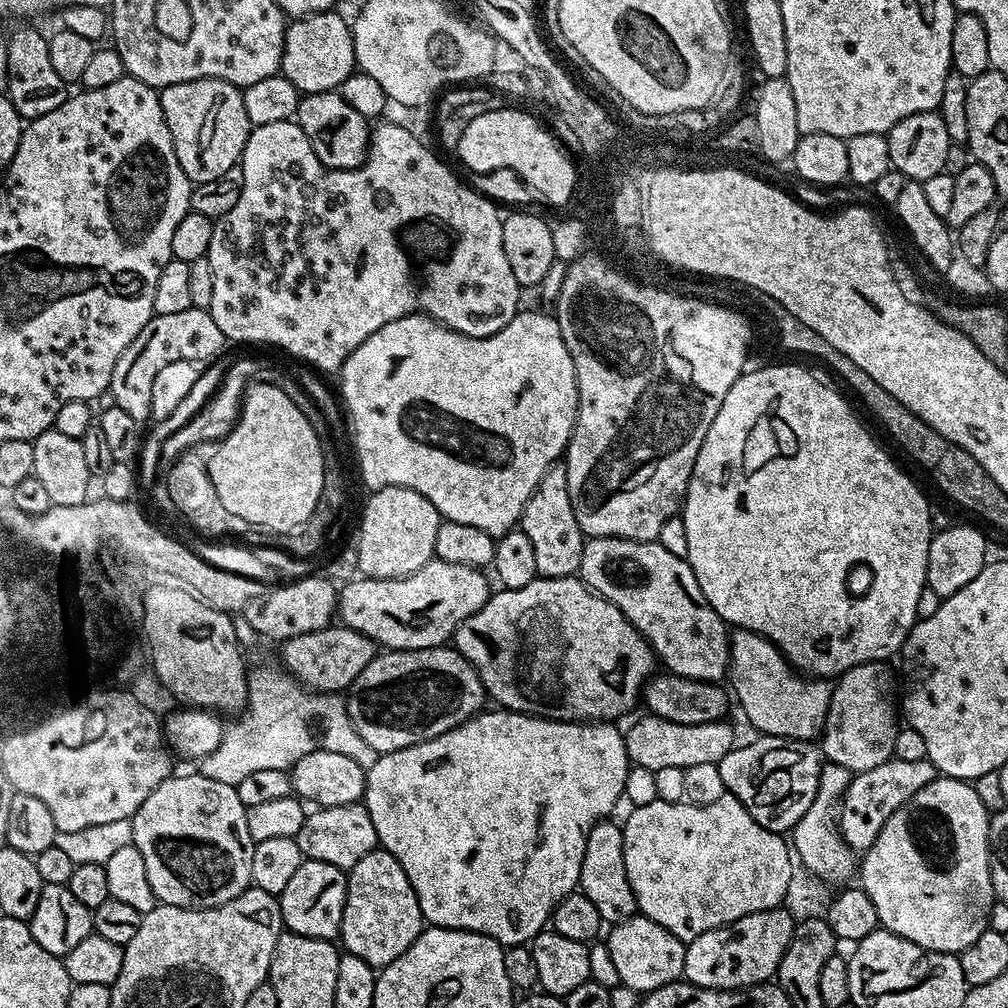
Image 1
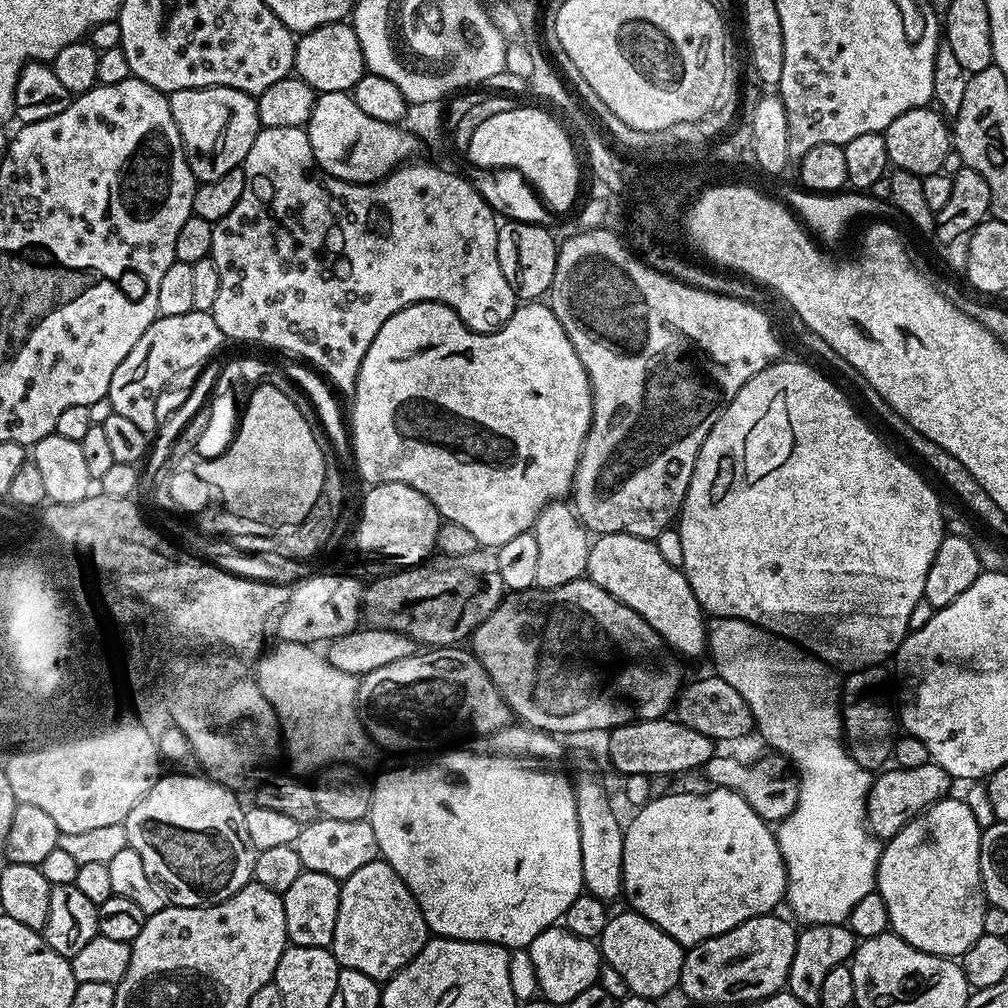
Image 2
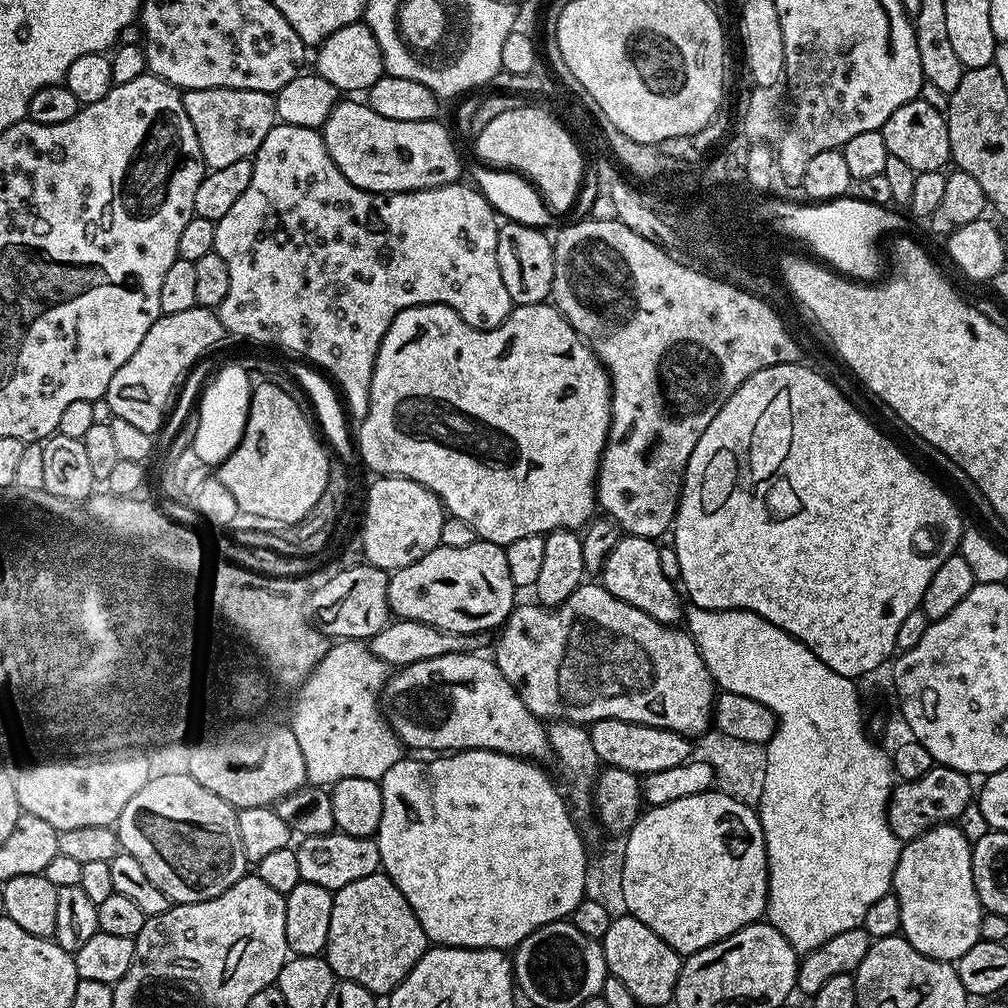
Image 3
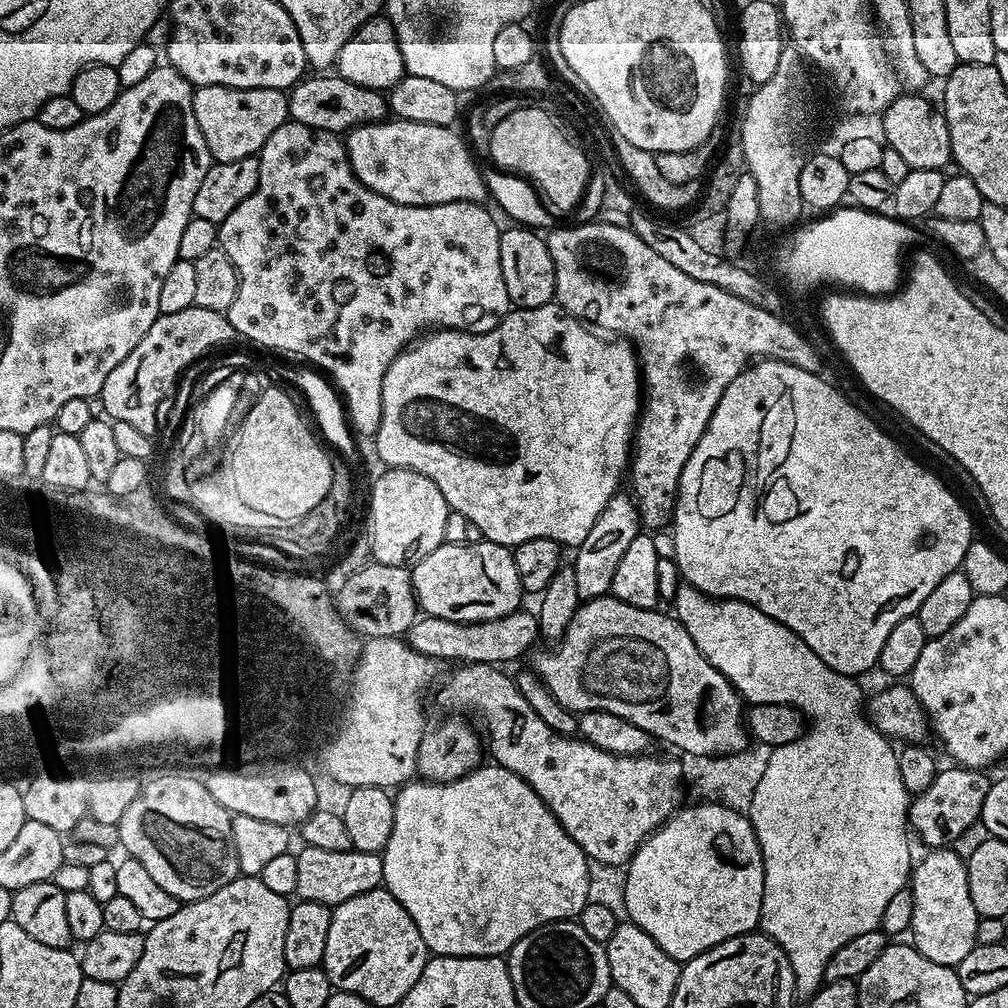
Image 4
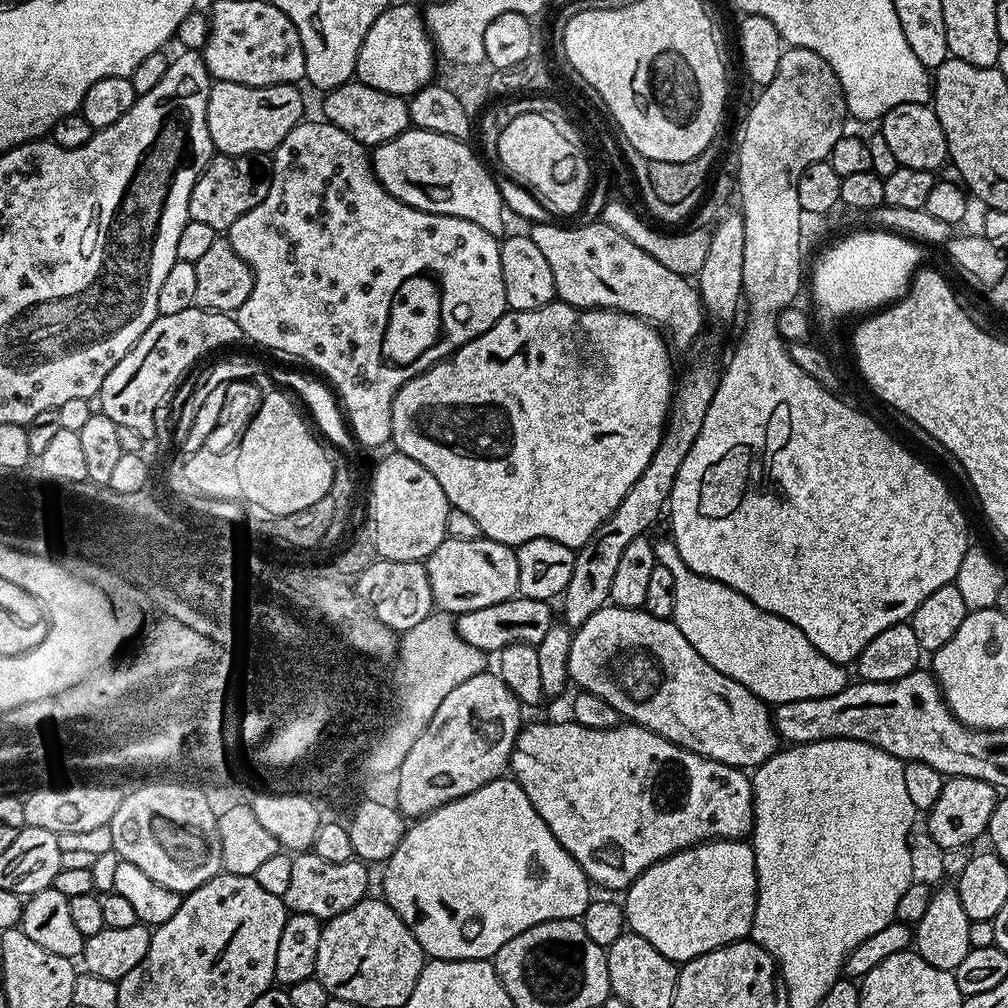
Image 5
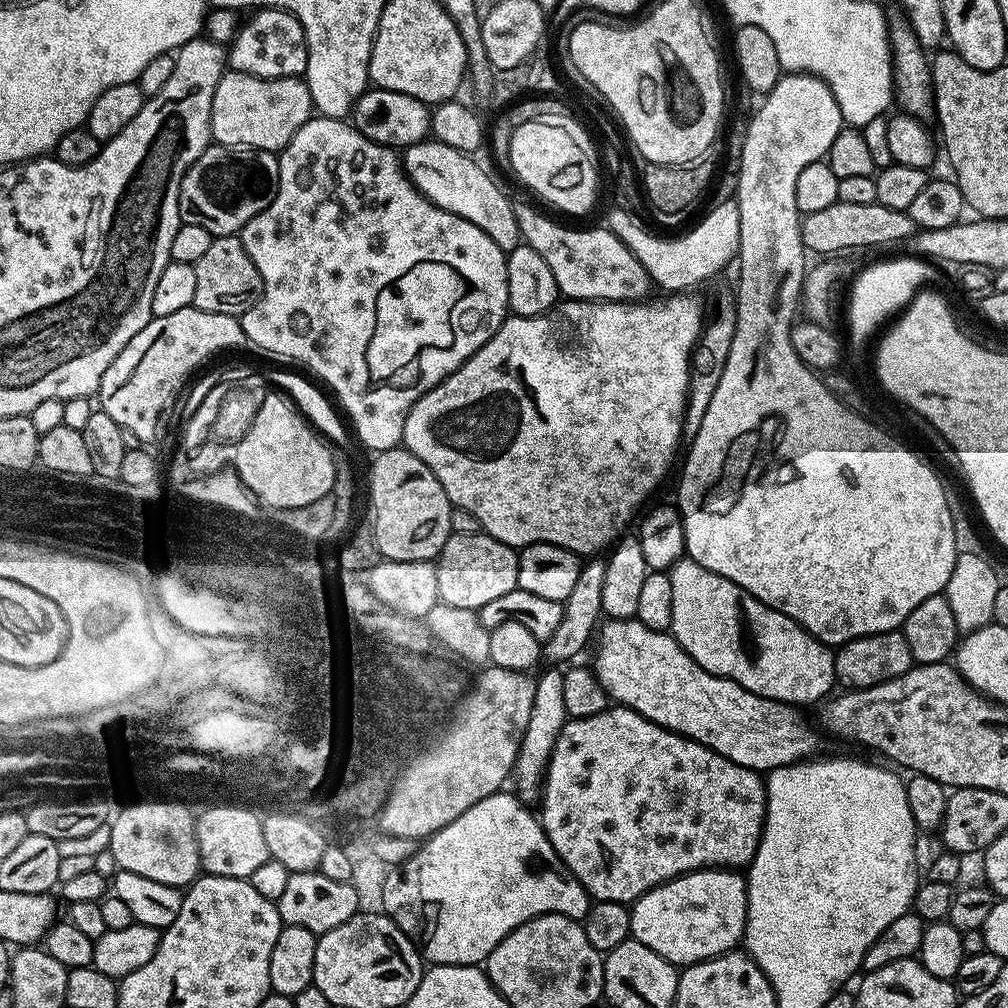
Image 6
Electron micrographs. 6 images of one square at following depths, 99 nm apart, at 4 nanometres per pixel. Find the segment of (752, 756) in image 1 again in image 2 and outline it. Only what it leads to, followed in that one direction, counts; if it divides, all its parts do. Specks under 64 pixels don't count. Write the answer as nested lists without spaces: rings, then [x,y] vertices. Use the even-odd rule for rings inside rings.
[[[766,754],[751,762],[714,755],[704,764],[702,775],[709,785],[738,793],[754,812],[769,824],[778,824],[784,820],[793,812],[797,804],[799,777],[788,760],[779,754]]]

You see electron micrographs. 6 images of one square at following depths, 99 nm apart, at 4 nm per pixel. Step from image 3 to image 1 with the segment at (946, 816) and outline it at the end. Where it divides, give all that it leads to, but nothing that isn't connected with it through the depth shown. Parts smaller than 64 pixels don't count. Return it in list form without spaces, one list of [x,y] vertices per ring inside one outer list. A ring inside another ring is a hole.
[[[895,758],[872,770],[855,773],[840,801],[838,823],[841,838],[853,853],[868,852],[870,846],[874,846],[878,834],[882,834],[882,826],[886,826],[889,818],[906,802],[910,802],[910,798],[914,798],[922,786],[936,779],[937,775],[936,768],[928,759],[922,762],[902,762]]]

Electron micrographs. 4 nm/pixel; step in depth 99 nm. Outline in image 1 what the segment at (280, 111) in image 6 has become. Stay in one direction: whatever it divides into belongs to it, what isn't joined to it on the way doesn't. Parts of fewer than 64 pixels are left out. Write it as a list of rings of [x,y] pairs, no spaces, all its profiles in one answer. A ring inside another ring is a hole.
[[[195,80],[166,86],[159,89],[159,93],[178,162],[193,185],[214,182],[214,178],[239,165],[254,127],[246,118],[246,102],[241,89],[225,80]]]

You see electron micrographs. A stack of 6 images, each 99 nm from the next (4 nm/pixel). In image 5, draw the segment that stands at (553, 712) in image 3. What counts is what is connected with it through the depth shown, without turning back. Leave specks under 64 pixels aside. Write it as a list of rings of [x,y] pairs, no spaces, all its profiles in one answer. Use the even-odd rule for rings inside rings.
[[[599,608],[572,633],[568,679],[581,692],[598,694],[610,702],[625,721],[641,724],[654,734],[682,746],[699,756],[729,764],[735,768],[755,770],[778,751],[776,728],[772,725],[769,705],[760,700],[742,682],[714,670],[671,620],[654,618],[643,608]]]

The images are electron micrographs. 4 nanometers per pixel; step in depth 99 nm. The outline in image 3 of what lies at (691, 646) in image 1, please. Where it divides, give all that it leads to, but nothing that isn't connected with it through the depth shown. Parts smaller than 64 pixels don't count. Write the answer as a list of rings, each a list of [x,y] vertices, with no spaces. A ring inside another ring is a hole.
[[[621,535],[618,546],[610,550],[604,563],[602,583],[607,592],[614,594],[614,598],[642,610],[642,614],[650,614],[650,618],[658,622],[676,626],[679,625],[679,620],[681,623],[686,608],[685,605],[680,605],[681,593],[677,585],[666,578],[666,573],[662,570],[660,549],[661,545],[656,540],[647,540],[645,536]]]

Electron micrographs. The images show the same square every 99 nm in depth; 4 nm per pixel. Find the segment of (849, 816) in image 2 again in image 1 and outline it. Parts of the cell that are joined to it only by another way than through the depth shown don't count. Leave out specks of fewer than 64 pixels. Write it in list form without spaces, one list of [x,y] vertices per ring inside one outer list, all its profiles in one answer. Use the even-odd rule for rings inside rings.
[[[745,628],[735,629],[730,636],[731,680],[735,703],[737,700],[744,711],[743,719],[755,726],[760,734],[809,741],[821,735],[833,685],[824,678],[797,674],[771,640]],[[829,763],[820,775],[820,785],[813,804],[806,810],[805,816],[797,822],[790,832],[791,847],[796,848],[800,862],[808,872],[824,882],[844,880],[854,872],[854,853],[846,841],[840,836],[838,813],[840,801],[848,783],[852,781],[853,773],[837,764]]]

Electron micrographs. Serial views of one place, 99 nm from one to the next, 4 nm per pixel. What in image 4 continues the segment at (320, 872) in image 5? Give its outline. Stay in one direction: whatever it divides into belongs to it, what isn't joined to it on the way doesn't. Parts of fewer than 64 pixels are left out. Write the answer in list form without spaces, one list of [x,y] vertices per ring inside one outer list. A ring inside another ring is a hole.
[[[304,846],[301,849],[301,852],[295,853],[298,862],[295,895],[299,899],[335,906],[346,902],[346,898],[366,894],[366,890],[374,890],[384,883],[384,857],[381,853],[358,852],[353,847],[346,850],[318,850]]]

